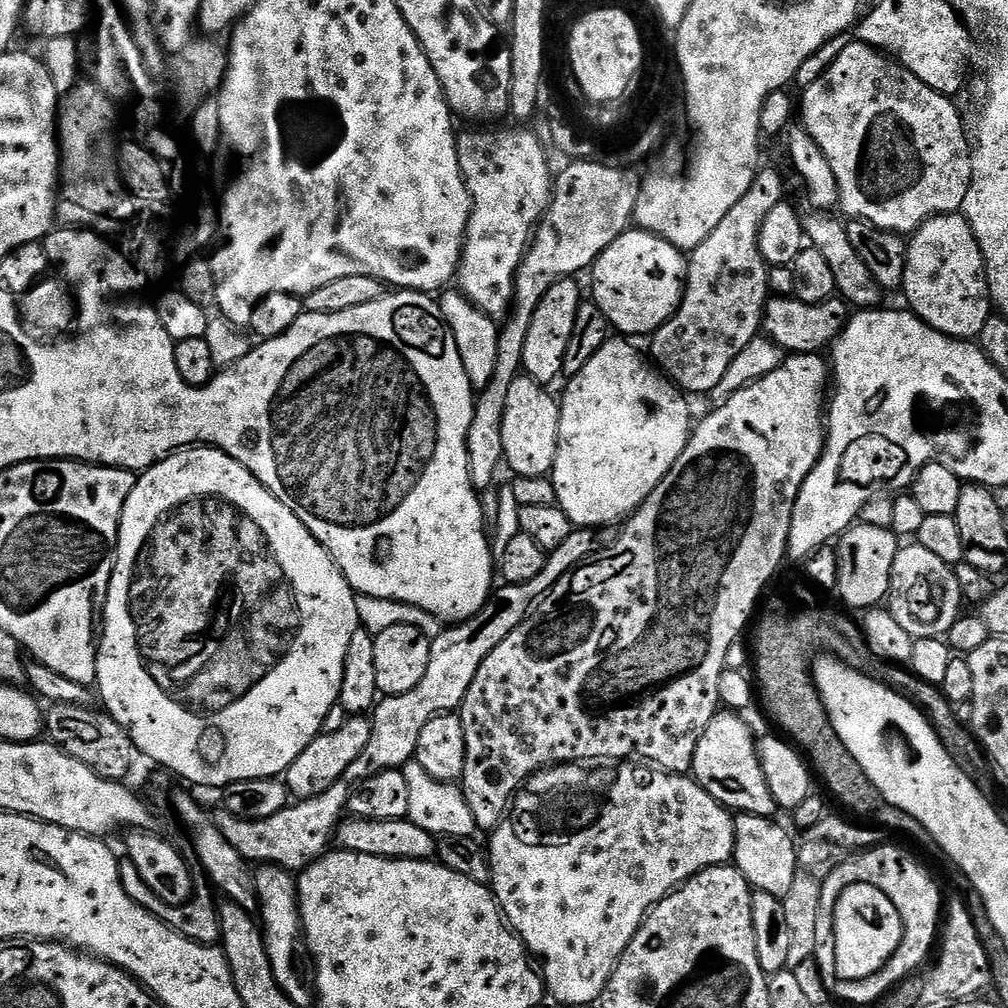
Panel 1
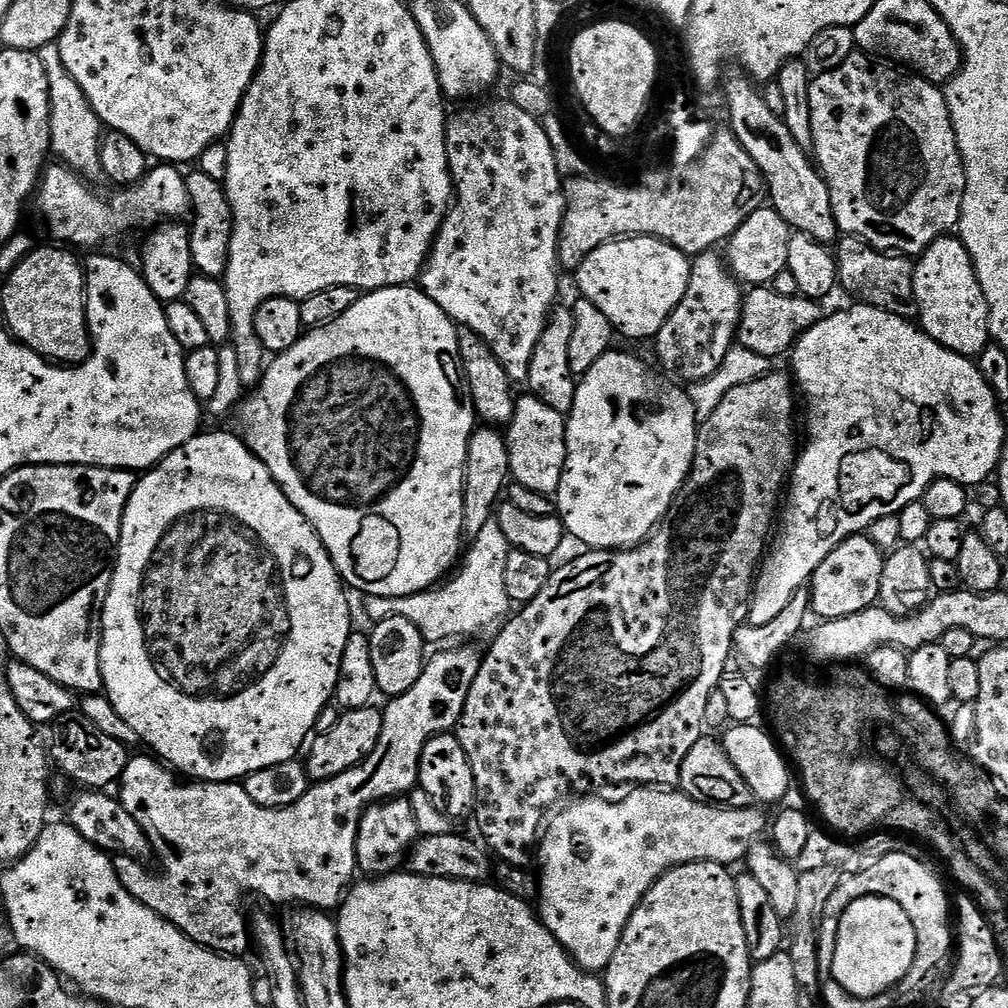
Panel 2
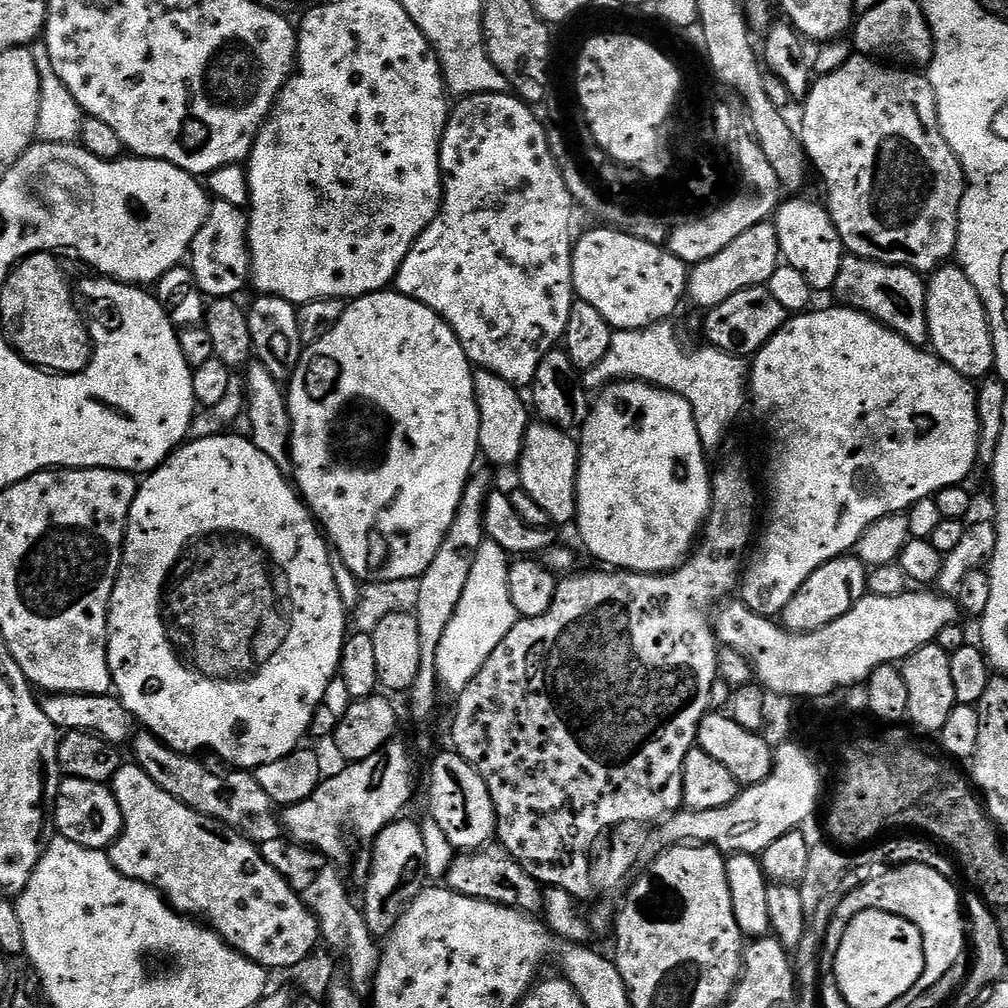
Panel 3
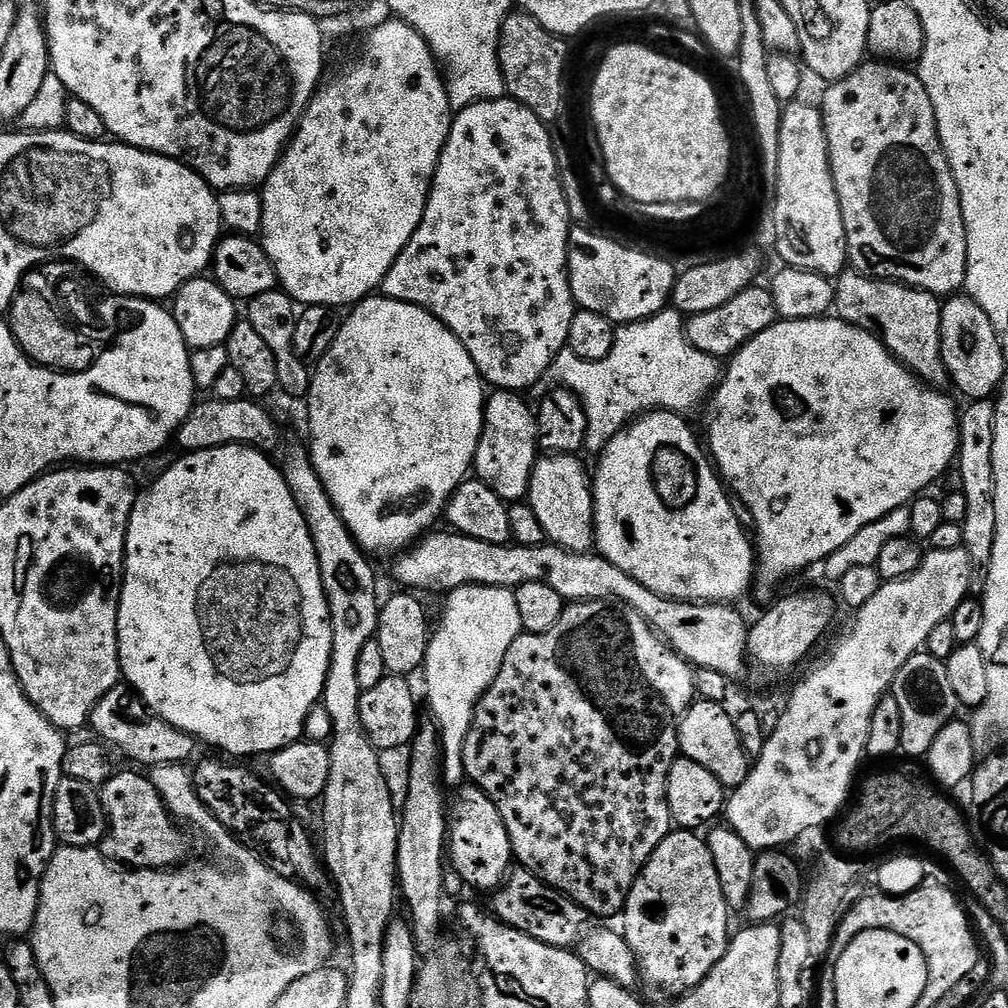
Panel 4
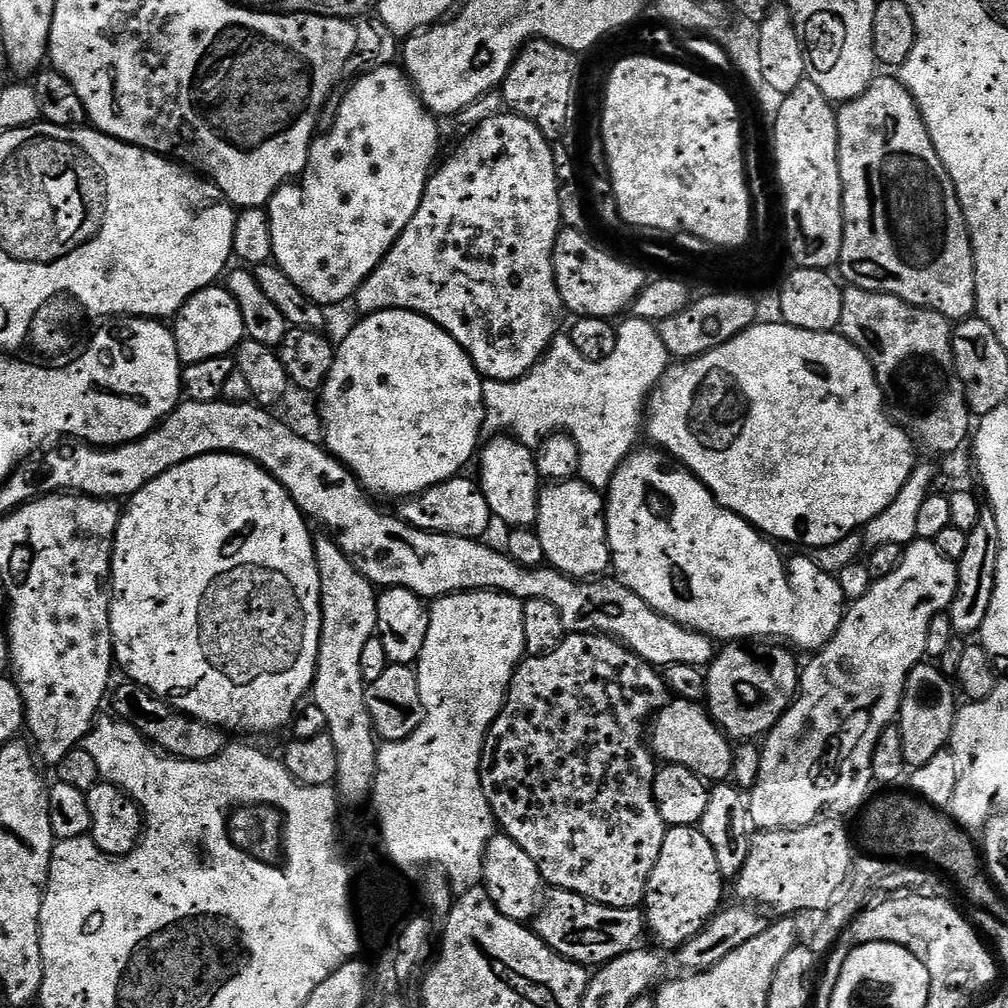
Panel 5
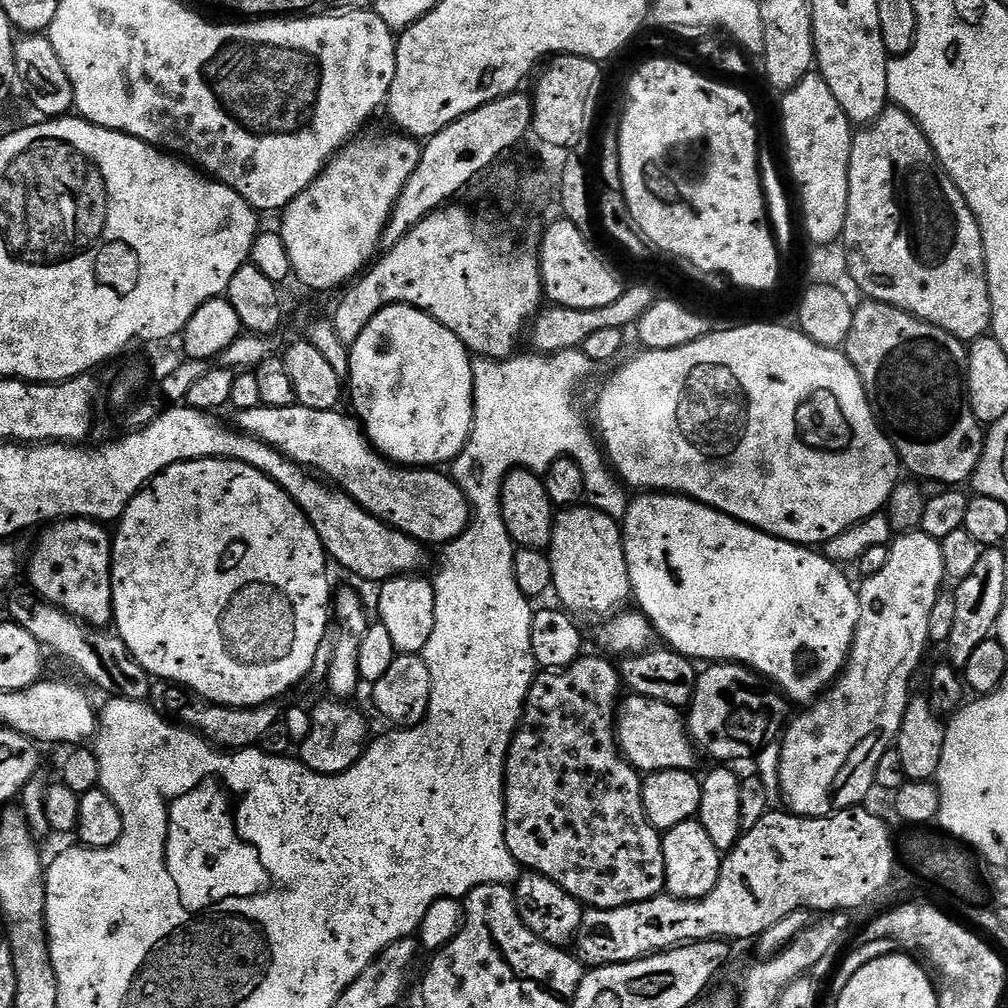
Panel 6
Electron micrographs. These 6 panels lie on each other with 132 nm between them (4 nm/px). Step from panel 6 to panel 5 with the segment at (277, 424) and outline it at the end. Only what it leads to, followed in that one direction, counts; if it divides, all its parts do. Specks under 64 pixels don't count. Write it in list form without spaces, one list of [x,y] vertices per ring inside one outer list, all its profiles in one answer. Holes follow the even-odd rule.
[[[467,475],[453,476],[433,488],[427,488],[417,496],[407,497],[398,509],[398,515],[410,526],[427,532],[450,534],[478,540],[487,537],[488,527],[494,524],[494,517],[479,483],[475,479],[467,480]]]

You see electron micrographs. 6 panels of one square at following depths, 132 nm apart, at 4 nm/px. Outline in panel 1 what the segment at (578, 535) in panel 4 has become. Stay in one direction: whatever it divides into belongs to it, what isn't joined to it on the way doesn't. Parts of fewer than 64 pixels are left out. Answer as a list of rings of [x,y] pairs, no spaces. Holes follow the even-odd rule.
[[[527,374],[516,377],[506,397],[506,418],[502,418],[502,450],[507,467],[513,468],[516,476],[548,476],[554,466],[558,446],[558,422],[560,406],[557,397],[548,393],[549,389]]]

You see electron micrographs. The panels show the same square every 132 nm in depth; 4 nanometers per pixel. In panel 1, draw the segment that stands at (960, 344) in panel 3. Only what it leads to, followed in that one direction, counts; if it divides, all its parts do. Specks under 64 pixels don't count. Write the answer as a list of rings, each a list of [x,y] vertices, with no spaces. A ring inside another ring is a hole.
[[[963,214],[931,216],[916,229],[908,244],[908,268],[904,272],[903,292],[908,299],[907,307],[934,330],[956,340],[979,337],[982,326],[986,326],[988,317],[993,315],[994,305],[988,295],[988,270],[984,267],[982,250],[974,238],[970,222]]]

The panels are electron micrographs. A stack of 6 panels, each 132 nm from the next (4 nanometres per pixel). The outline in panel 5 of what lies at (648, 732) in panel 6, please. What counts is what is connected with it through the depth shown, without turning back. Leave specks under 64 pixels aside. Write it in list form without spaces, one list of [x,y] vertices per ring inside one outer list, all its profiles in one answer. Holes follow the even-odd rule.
[[[672,698],[655,713],[650,724],[650,747],[657,761],[686,766],[705,782],[724,782],[732,775],[733,741],[712,721],[707,707],[695,700]]]

